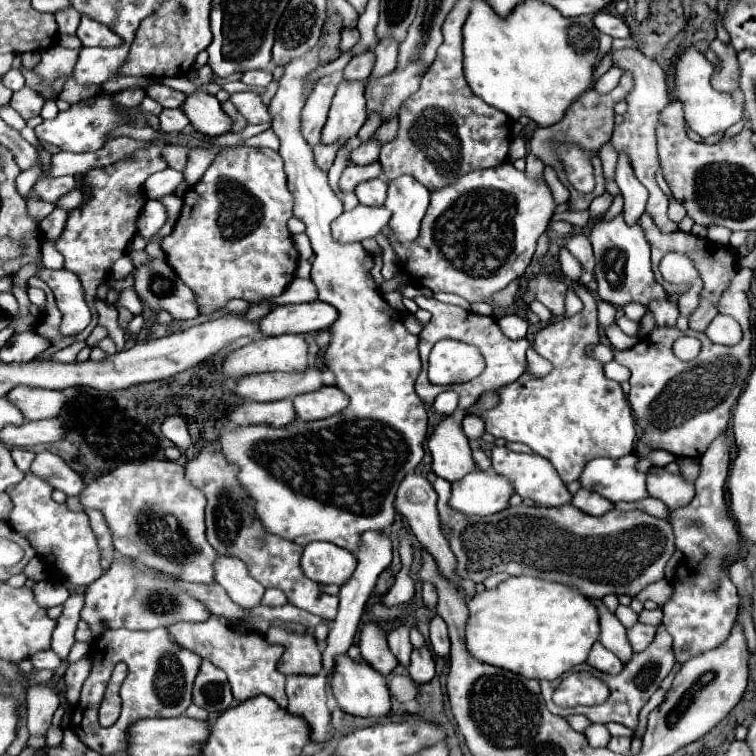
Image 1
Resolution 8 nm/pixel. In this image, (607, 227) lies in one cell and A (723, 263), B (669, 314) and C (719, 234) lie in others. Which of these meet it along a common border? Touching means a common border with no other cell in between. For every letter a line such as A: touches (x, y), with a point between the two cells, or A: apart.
A: touches (651, 259)
B: touches (658, 298)
C: apart

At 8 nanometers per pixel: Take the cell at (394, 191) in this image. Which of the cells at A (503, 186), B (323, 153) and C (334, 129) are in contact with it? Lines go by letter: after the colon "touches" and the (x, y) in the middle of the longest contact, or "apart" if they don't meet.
A: touches (420, 226)
B: apart
C: apart

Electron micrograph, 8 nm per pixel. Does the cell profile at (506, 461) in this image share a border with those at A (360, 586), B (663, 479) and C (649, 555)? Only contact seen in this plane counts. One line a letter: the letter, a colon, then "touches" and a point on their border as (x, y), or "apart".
A: apart
B: apart
C: touches (550, 507)

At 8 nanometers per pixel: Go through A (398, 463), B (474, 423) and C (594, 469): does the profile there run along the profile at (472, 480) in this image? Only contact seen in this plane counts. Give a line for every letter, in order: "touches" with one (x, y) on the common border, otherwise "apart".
A: apart
B: apart
C: apart

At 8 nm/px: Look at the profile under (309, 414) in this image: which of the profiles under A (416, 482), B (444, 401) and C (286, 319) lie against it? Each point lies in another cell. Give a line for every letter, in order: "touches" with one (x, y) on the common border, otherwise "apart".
A: apart
B: apart
C: apart

